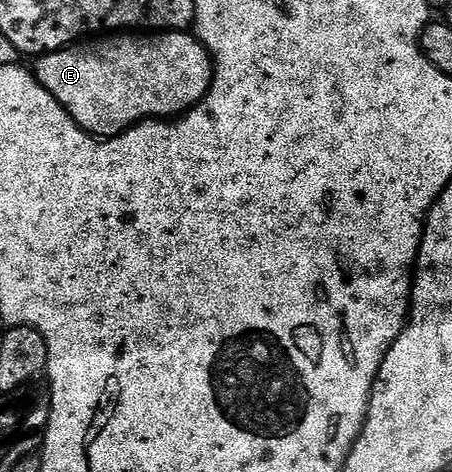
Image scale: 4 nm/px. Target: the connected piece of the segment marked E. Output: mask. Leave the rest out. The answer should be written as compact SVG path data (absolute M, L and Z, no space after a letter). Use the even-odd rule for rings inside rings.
M172 30L169 32L114 32L109 36L94 36L89 40L79 41L77 44L64 49L57 50L51 54L41 55L37 59L38 62L32 66L32 73L37 78L38 83L42 85L48 92L52 92L52 96L61 106L68 112L68 116L72 116L74 123L87 134L93 134L96 138L103 140L114 138L117 134L122 134L125 130L129 130L131 126L136 126L140 122L147 120L173 120L192 109L198 102L202 101L202 97L210 90L210 82L214 79L214 64L210 60L210 53L204 48L204 44L200 39L190 32L180 30Z

